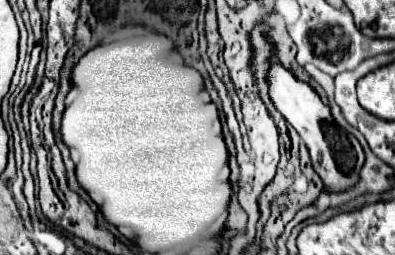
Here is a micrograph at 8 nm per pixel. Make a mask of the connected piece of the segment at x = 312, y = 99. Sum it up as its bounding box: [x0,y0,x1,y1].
[264,34,364,192]

